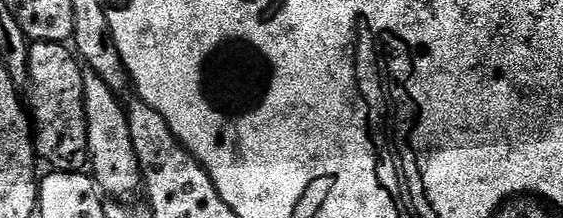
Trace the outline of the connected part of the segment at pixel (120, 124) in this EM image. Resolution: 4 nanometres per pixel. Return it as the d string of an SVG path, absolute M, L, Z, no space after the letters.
M85 71L83 78L83 108L86 110L89 167L97 187L107 197L114 200L128 200L136 192L137 194L139 193L143 180L140 174L140 164L133 150L133 139L130 136L127 109L118 100L117 93L112 92L106 86L106 82L98 78L93 72Z

